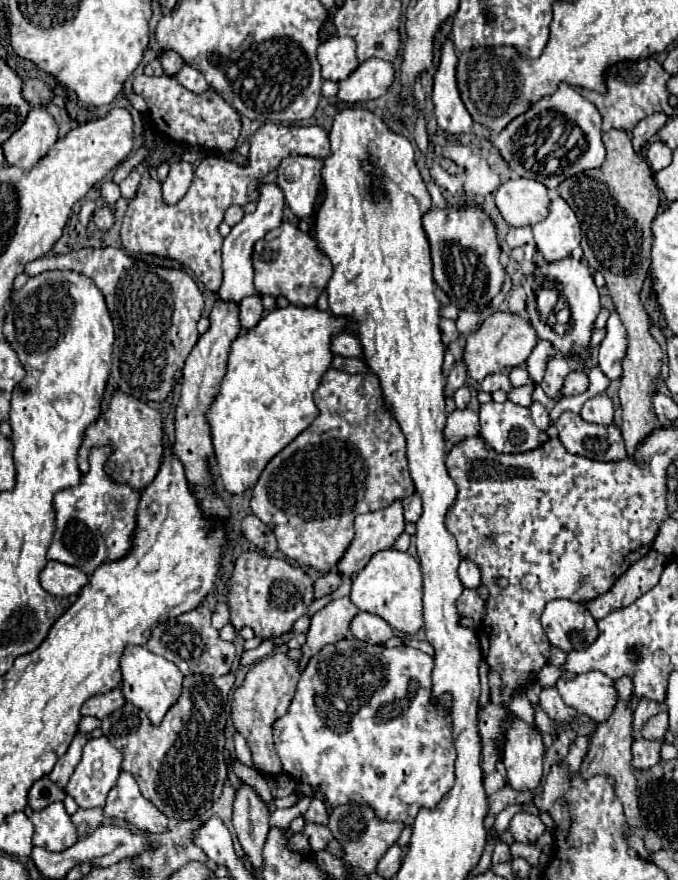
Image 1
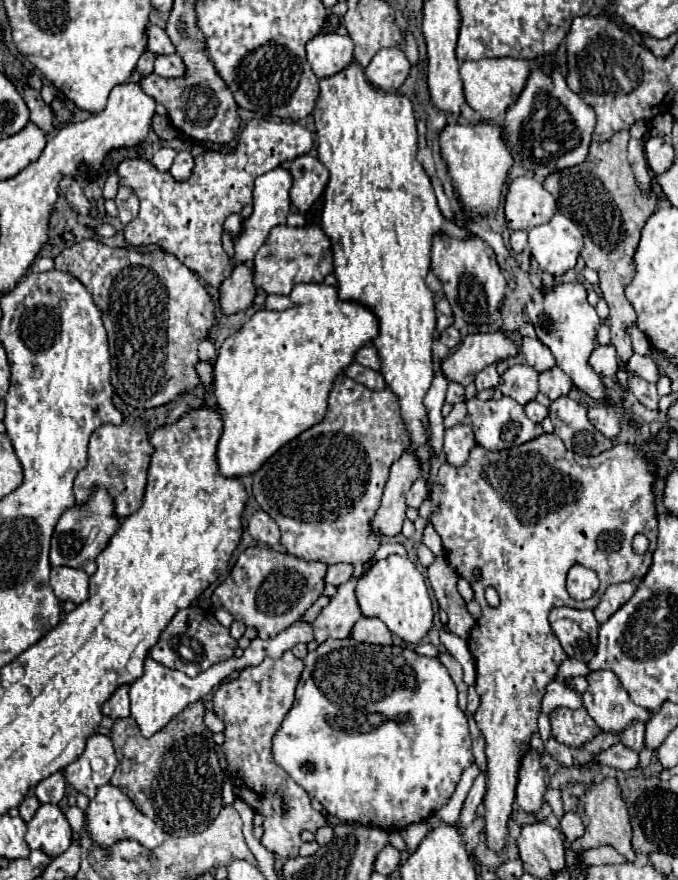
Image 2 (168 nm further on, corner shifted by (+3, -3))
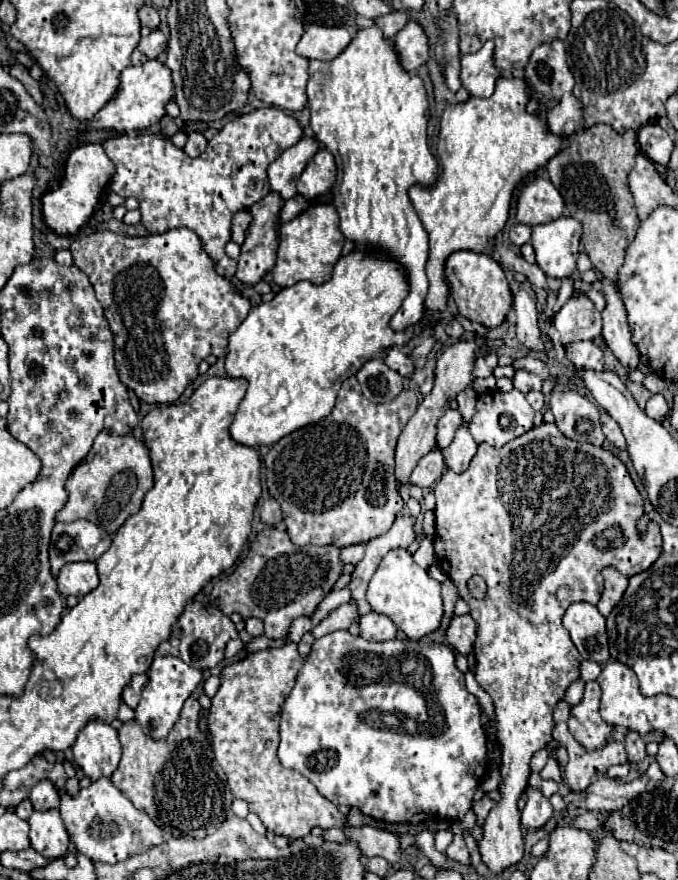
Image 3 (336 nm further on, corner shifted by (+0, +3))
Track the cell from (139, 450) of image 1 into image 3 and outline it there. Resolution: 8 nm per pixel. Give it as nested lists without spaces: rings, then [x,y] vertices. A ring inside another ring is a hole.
[[[101,432],[95,438],[95,444],[87,458],[69,476],[65,484],[69,498],[57,512],[55,520],[71,522],[77,518],[85,518],[101,526],[105,532],[115,534],[131,514],[139,512],[143,498],[151,488],[153,470],[145,444],[135,440],[133,436],[113,436],[109,432]]]

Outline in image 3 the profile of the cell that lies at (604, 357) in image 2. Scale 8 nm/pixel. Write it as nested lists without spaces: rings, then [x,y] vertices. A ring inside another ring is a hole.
[[[581,340],[565,344],[563,348],[573,370],[595,370],[595,372],[603,370],[603,352],[593,342]]]

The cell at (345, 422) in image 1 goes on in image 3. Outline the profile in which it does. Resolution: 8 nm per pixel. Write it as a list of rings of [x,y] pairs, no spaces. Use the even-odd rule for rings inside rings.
[[[351,376],[343,382],[335,408],[327,418],[319,420],[311,428],[283,436],[269,448],[265,456],[267,488],[283,508],[287,532],[293,544],[337,544],[339,548],[345,548],[351,544],[369,542],[391,528],[397,512],[403,508],[403,498],[395,478],[395,446],[403,426],[415,414],[417,402],[419,400],[413,390],[403,390],[391,404],[367,402],[361,396],[357,378]]]

